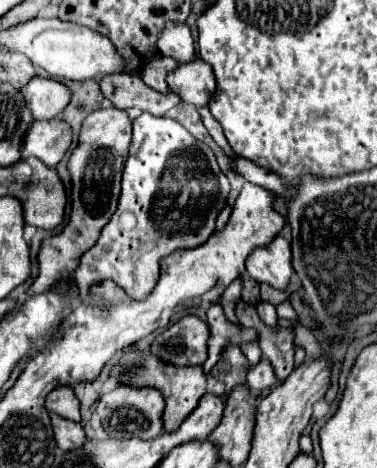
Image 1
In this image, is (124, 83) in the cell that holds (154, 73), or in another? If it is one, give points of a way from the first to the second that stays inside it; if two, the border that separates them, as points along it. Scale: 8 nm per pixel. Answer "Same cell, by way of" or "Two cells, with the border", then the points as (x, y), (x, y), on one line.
Two cells, with the border (141, 76), (142, 81), (144, 81), (146, 85), (149, 85), (154, 89), (160, 90), (162, 93), (165, 94), (168, 94), (169, 91)

